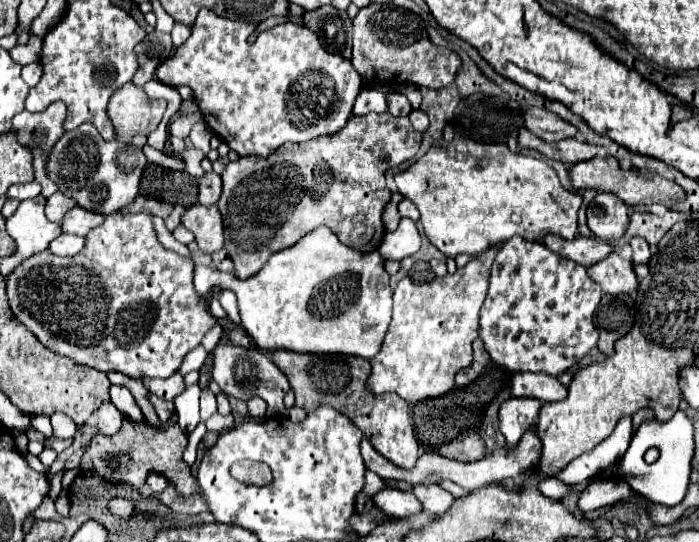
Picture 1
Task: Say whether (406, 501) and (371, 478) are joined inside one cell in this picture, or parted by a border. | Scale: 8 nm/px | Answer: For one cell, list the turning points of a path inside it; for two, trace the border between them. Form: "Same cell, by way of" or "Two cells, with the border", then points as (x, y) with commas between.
Two cells, with the border (373, 498), (374, 495), (378, 493), (378, 491), (385, 489), (389, 484)

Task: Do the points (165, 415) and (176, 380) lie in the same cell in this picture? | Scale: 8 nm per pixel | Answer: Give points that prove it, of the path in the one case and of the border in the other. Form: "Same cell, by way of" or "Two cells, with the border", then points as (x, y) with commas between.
Two cells, with the border (151, 393), (156, 395), (156, 397), (159, 397), (160, 399), (165, 399), (166, 401), (173, 402)

